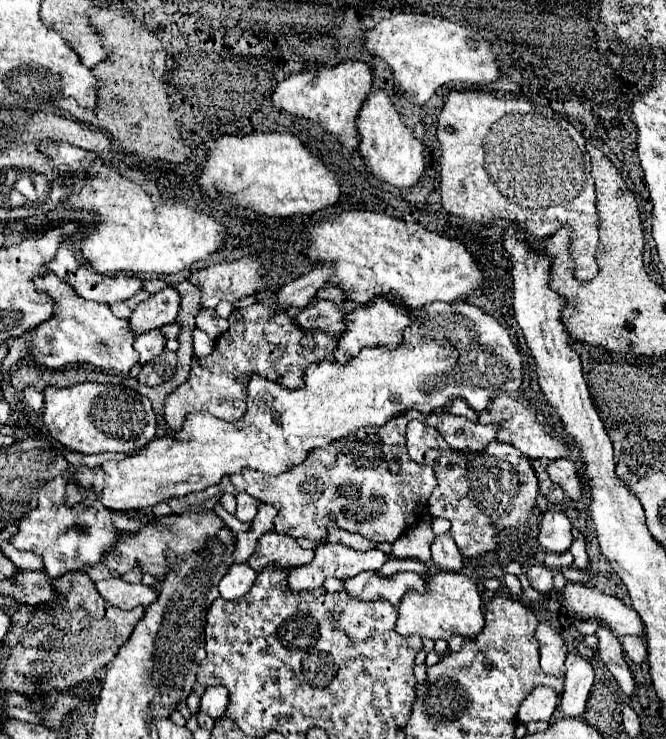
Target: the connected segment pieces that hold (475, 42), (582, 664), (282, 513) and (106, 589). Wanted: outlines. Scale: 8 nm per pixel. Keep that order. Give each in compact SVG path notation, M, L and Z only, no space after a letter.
M400 13L390 19L382 19L366 33L362 47L364 53L388 63L394 81L400 85L410 103L418 107L446 83L492 83L500 75L496 55L490 45L482 41L478 31L432 15Z
M570 653L566 659L566 673L564 673L566 691L562 693L558 705L564 717L578 717L584 713L592 681L594 681L594 671L590 661L586 661L576 653Z
M408 411L390 419L382 427L370 427L362 433L358 431L358 437L342 437L342 441L332 441L322 449L314 449L314 453L308 453L306 461L282 475L274 477L246 469L230 479L238 491L246 491L248 495L278 509L274 519L276 533L284 533L294 539L322 539L326 535L330 515L334 513L340 529L360 533L374 543L394 543L404 531L422 521L428 513L428 499L436 487L432 467L418 465L408 457L404 435L410 419L436 427L446 443L454 451L462 453L486 449L498 433L498 425L472 423L462 415L444 411L422 415L418 411Z
M120 577L98 581L96 591L104 597L104 601L110 607L118 607L118 609L148 607L158 597L158 591L154 587L146 587L142 583L126 583Z

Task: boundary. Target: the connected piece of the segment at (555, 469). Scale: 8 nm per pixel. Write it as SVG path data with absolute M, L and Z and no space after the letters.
M556 459L556 461L550 461L546 465L546 473L548 477L562 487L562 491L566 493L566 497L570 499L580 499L582 495L582 489L584 489L584 483L580 481L578 473L576 473L576 463L570 461L570 459Z

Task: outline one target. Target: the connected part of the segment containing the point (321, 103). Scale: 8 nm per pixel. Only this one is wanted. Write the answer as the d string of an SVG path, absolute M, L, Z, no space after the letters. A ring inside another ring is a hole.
M346 61L340 63L338 67L322 67L318 71L304 71L304 75L300 73L290 75L274 89L272 105L290 115L298 115L316 123L322 131L332 135L346 149L356 149L358 145L356 117L370 89L372 89L372 69L366 63Z

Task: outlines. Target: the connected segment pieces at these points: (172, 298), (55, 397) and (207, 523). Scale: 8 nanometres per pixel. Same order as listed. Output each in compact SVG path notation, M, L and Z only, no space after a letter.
M164 287L162 291L150 295L142 301L134 313L130 315L130 329L138 337L138 333L146 333L148 329L158 329L166 323L174 323L178 315L180 295L172 287Z
M80 383L74 387L58 389L48 387L44 391L44 423L50 431L50 435L60 441L64 447L74 449L78 453L136 453L146 443L150 443L156 437L156 415L152 411L152 403L148 397L142 397L136 391L124 385L100 385L100 383Z
M182 513L182 515L166 515L158 519L158 525L144 525L140 527L136 533L118 533L118 541L112 545L110 551L104 553L102 565L122 573L128 573L136 567L142 569L142 573L150 573L156 577L166 575L168 571L168 563L164 559L164 551L172 549L176 555L180 553L192 553L192 551L200 551L202 543L206 543L206 537L214 537L220 529L224 527L222 519L214 513Z

